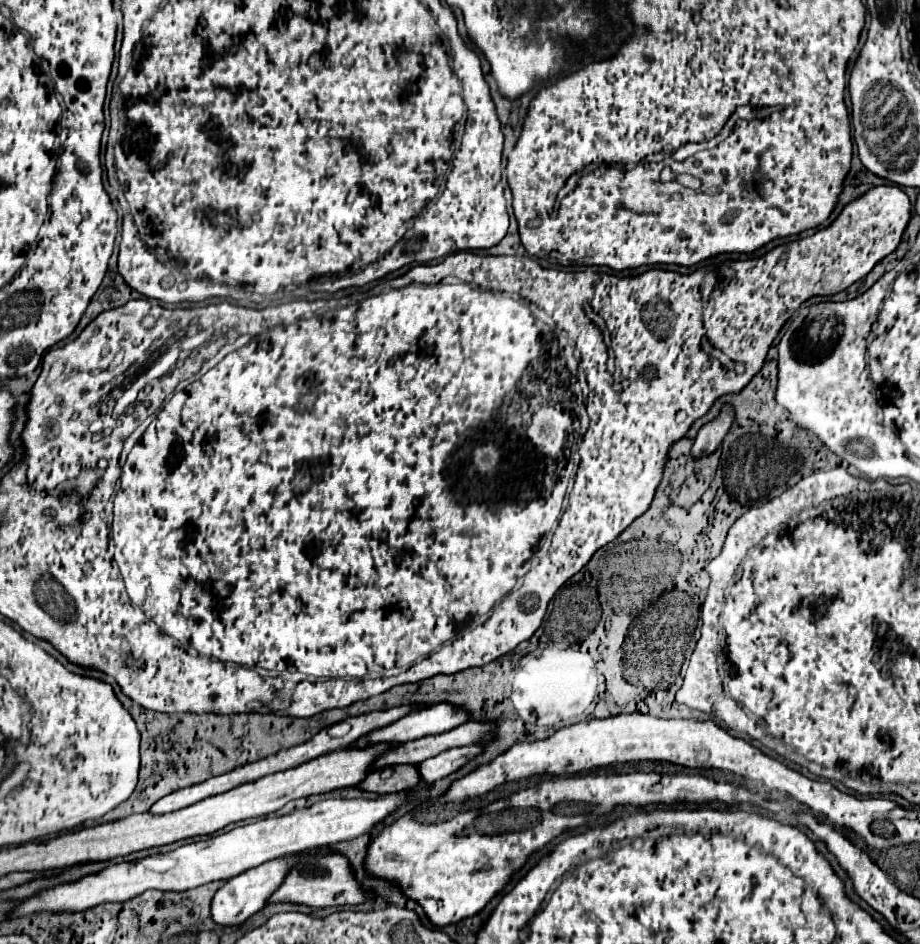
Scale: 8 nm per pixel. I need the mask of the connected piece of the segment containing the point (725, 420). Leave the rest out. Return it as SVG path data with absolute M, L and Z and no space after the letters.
M725 404L715 420L701 426L701 430L695 438L693 450L691 450L693 456L699 458L699 456L705 456L705 454L711 454L721 444L723 436L733 426L733 422L735 422L735 410L733 410L731 404Z

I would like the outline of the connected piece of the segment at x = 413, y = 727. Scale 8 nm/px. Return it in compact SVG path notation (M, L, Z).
M441 702L439 706L429 706L419 712L411 712L397 722L379 728L355 742L355 746L369 746L373 742L391 742L391 744L403 744L415 738L423 738L429 734L441 734L451 730L453 726L459 726L467 722L467 710L461 706L451 706Z

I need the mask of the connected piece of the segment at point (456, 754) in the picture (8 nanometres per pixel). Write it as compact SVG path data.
M471 744L471 746L461 746L461 748L451 748L435 758L429 758L425 762L419 764L419 772L421 772L421 778L429 784L457 772L461 766L465 766L465 762L469 762L471 758L483 754L483 748L477 746L477 744Z

